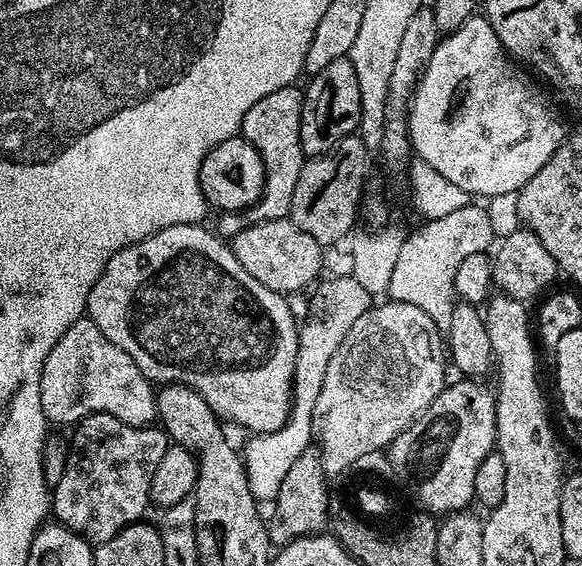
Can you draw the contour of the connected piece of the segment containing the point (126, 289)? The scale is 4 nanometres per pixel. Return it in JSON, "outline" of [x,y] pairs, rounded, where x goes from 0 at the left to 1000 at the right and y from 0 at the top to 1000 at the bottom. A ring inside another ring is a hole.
{"outline":[[[344,394],[285,401],[223,436],[203,442],[182,465],[175,486],[168,486],[168,500],[162,500],[155,514],[149,558],[165,572],[168,585],[175,585],[182,599],[189,599],[189,606],[210,613],[210,620],[216,620],[216,627],[223,627],[223,634],[237,641],[244,663],[256,673],[275,680],[325,680],[328,687],[340,691],[340,698],[347,698],[347,705],[354,705],[354,712],[361,712],[361,726],[368,726],[380,746],[400,744],[402,749],[428,758],[424,763],[433,769],[469,765],[491,749],[495,730],[502,724],[515,597],[512,560],[509,567],[500,542],[488,534],[493,532],[490,519],[464,514],[464,507],[450,507],[450,500],[443,500],[443,493],[436,493],[436,486],[430,486],[430,479],[423,479],[416,465],[409,465],[409,458],[399,449],[397,431],[373,417],[366,406],[364,413],[361,406],[349,405],[351,401]]]}

